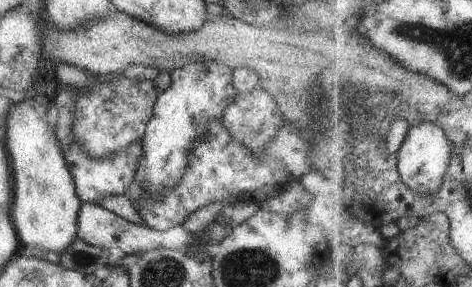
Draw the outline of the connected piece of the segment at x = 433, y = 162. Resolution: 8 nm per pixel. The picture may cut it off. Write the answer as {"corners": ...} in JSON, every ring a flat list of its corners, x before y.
{"corners":[[421,122,417,126,412,126,412,130,397,152,401,179,409,189,419,195,436,194,441,189,451,165,454,147,441,126,431,122]]}

